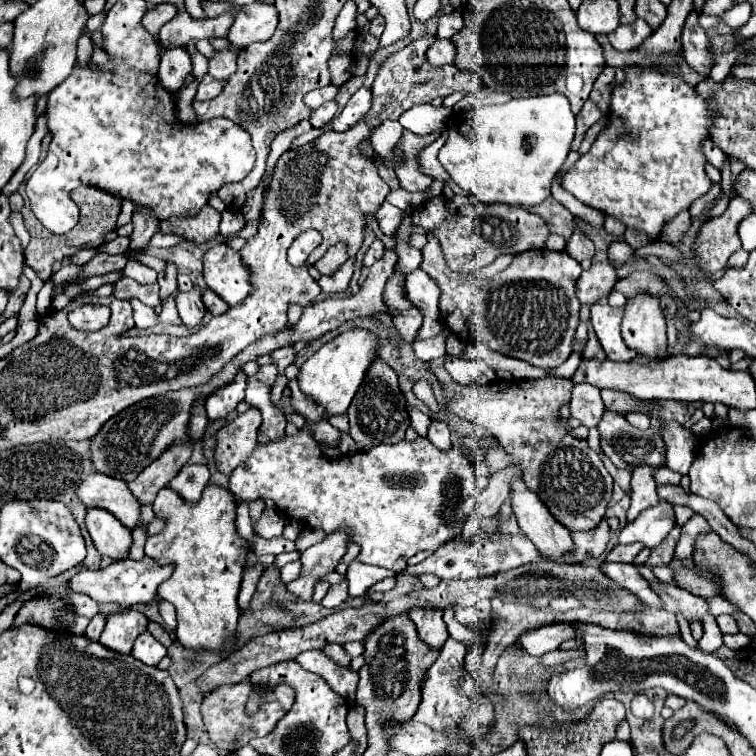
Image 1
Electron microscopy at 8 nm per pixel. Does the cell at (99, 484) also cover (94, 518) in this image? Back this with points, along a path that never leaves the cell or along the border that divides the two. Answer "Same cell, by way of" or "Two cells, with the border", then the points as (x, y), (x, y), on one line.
Two cells, with the border (86, 508), (106, 509), (115, 515), (116, 520), (119, 520), (120, 524), (131, 530)

